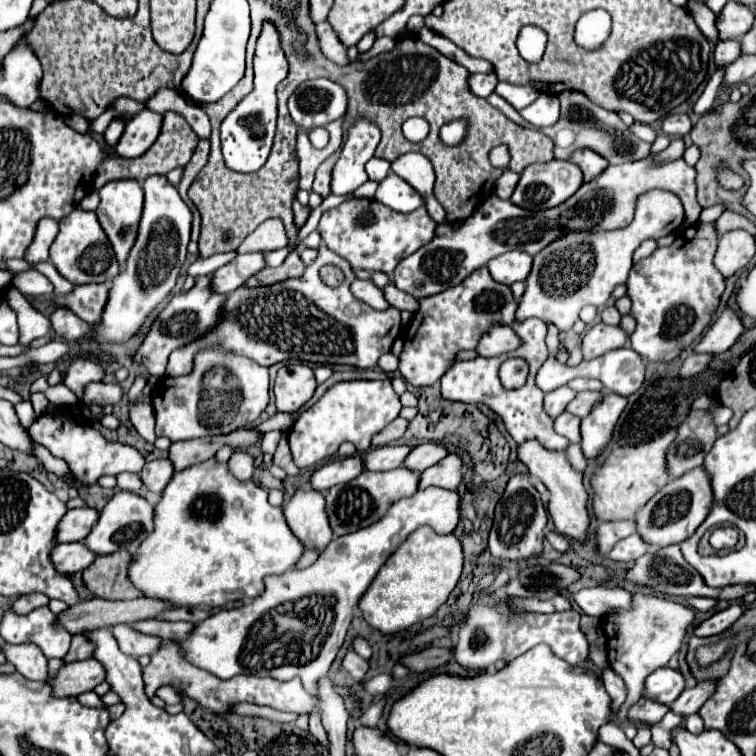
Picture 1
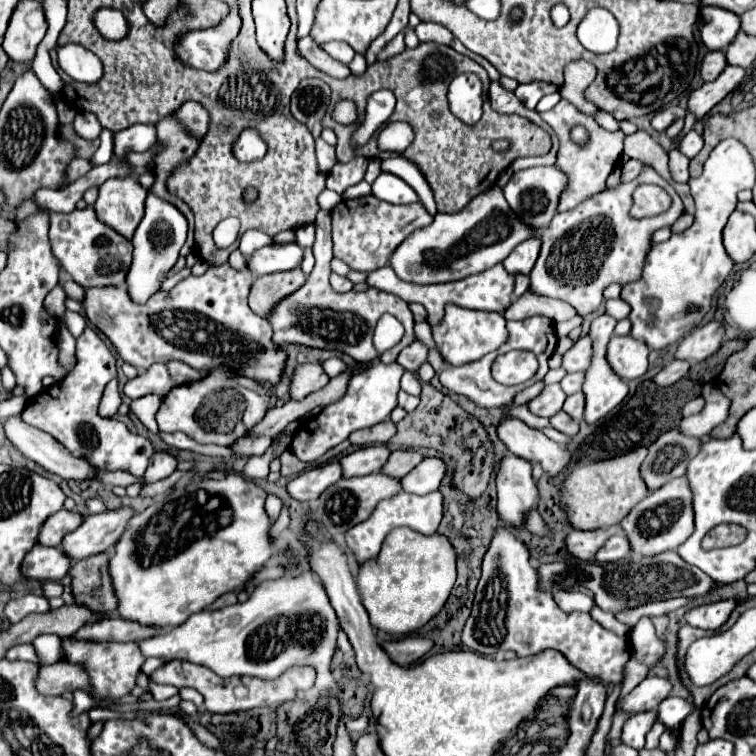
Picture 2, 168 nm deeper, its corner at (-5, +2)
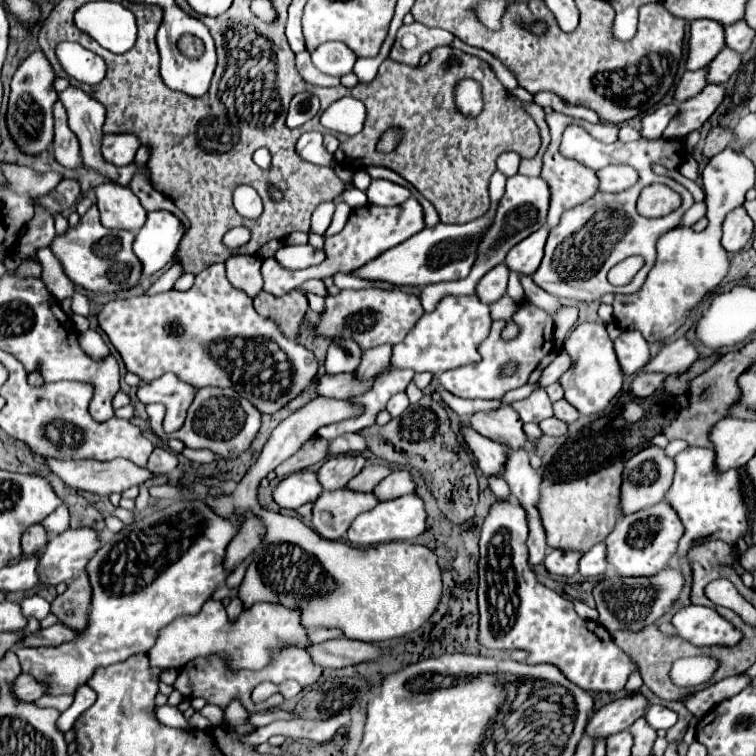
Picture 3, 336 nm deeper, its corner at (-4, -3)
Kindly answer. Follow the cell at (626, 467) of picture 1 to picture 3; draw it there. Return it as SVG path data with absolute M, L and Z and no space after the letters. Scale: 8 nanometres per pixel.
M612 463L588 477L552 483L542 487L540 497L540 517L552 549L574 549L588 551L592 545L604 541L614 529L614 523L624 515L620 511L620 483L622 483L624 463Z

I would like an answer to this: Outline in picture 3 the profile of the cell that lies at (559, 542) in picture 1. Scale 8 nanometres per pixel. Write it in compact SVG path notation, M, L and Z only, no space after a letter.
M490 477L488 481L490 481L490 489L498 495L498 499L512 499L512 495L508 491L510 487L508 487L508 483L502 477Z

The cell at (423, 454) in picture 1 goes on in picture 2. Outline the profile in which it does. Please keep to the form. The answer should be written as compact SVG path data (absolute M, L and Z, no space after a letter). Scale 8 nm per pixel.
M393 450L389 460L383 464L383 468L379 472L391 476L391 478L401 478L401 474L407 474L409 470L413 470L413 466L417 466L417 462L421 462L423 456L415 450Z

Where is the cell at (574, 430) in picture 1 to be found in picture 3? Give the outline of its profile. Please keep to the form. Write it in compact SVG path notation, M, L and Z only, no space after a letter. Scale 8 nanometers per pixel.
M550 417L550 419L544 419L540 421L540 429L544 431L544 435L552 435L552 437L560 437L568 431L568 425L556 417Z

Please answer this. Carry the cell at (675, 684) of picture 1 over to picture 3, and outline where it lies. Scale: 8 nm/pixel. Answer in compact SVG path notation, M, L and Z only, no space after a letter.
M632 693L622 699L616 699L602 709L598 709L586 727L586 733L592 737L610 737L618 731L628 729L638 717L648 709L648 699L642 693Z

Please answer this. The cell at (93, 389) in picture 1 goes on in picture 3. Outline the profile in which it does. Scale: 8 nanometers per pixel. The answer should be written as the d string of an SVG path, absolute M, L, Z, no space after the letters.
M166 373L160 379L154 379L152 383L140 383L138 385L138 399L148 403L162 403L168 409L168 419L172 419L172 431L176 431L186 417L186 409L190 407L196 389L188 383L184 383L180 377Z

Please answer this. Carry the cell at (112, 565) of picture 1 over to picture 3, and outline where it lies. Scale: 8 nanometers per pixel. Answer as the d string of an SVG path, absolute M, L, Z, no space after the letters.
M82 571L80 577L68 583L68 589L54 599L52 613L60 619L60 623L82 629L88 627L88 607L92 605L92 585L88 583L88 573Z

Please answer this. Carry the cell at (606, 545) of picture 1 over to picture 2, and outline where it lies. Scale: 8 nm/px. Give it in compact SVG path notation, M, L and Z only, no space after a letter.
M611 526L607 530L593 530L593 532L581 532L581 530L571 530L565 538L565 548L567 552L583 562L593 560L593 554L601 548L601 544L613 536L619 534L621 528L619 526Z

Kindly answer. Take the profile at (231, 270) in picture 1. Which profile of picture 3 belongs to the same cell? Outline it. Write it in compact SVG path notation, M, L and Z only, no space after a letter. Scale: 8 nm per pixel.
M282 245L274 259L286 269L286 271L298 271L298 269L306 269L310 265L318 265L326 259L324 251L316 251L312 245L300 245L300 247L290 247L290 245Z

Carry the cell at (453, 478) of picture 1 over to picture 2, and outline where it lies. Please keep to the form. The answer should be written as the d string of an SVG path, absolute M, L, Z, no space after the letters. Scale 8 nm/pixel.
M425 458L409 474L399 478L401 490L413 494L429 494L439 488L445 476L445 464L441 458Z

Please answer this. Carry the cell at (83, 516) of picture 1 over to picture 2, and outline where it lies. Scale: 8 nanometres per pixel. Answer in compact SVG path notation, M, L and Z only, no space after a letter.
M59 510L57 514L51 514L41 530L39 530L39 536L37 536L37 542L43 544L43 546L59 546L61 538L65 534L69 534L69 530L77 528L81 524L83 516L75 514L75 512L67 512L67 510Z

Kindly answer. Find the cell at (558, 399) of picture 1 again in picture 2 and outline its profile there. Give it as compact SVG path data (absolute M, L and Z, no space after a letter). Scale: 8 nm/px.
M551 384L551 386L545 386L541 390L541 394L537 398L533 398L527 406L529 406L529 412L535 414L535 416L543 416L543 418L551 418L553 414L557 414L565 402L565 392L561 390L559 384Z

